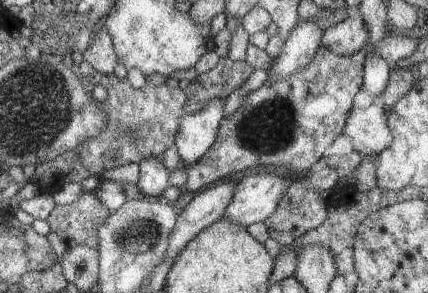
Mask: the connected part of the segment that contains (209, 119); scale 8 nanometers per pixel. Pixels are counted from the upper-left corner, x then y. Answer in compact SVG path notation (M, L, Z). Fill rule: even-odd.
M212 99L203 111L184 115L181 119L175 145L183 166L189 167L198 162L211 149L224 118L223 108L224 101Z

